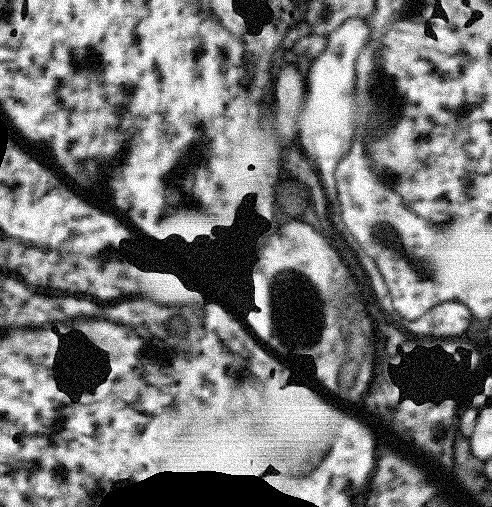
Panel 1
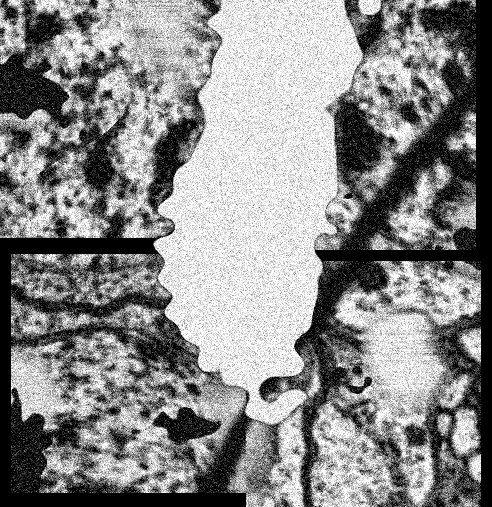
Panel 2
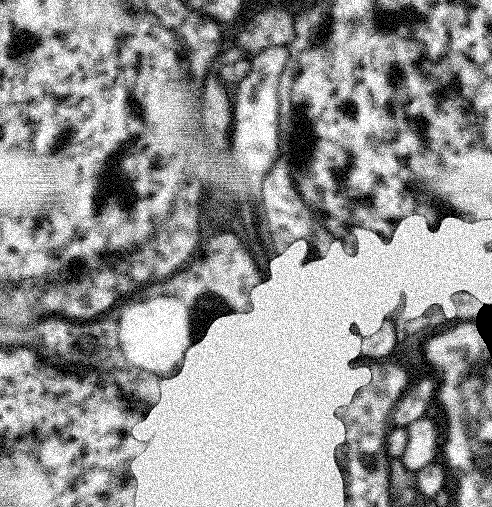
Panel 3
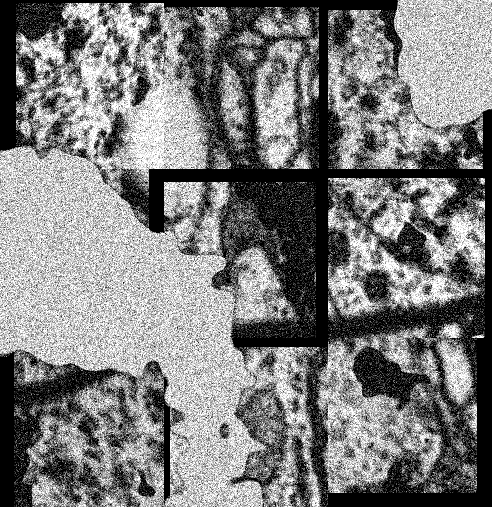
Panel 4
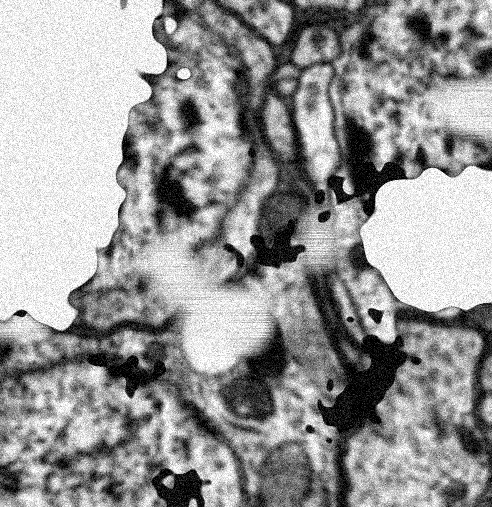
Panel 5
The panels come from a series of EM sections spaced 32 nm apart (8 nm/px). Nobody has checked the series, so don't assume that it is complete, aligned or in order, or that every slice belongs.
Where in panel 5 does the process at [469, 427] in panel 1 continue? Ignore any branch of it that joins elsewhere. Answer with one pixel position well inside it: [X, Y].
[489, 406]

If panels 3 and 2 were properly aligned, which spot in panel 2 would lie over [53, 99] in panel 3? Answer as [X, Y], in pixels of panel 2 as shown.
[76, 92]

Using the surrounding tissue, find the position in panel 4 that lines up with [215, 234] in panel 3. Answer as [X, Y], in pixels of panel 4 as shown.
[238, 253]

